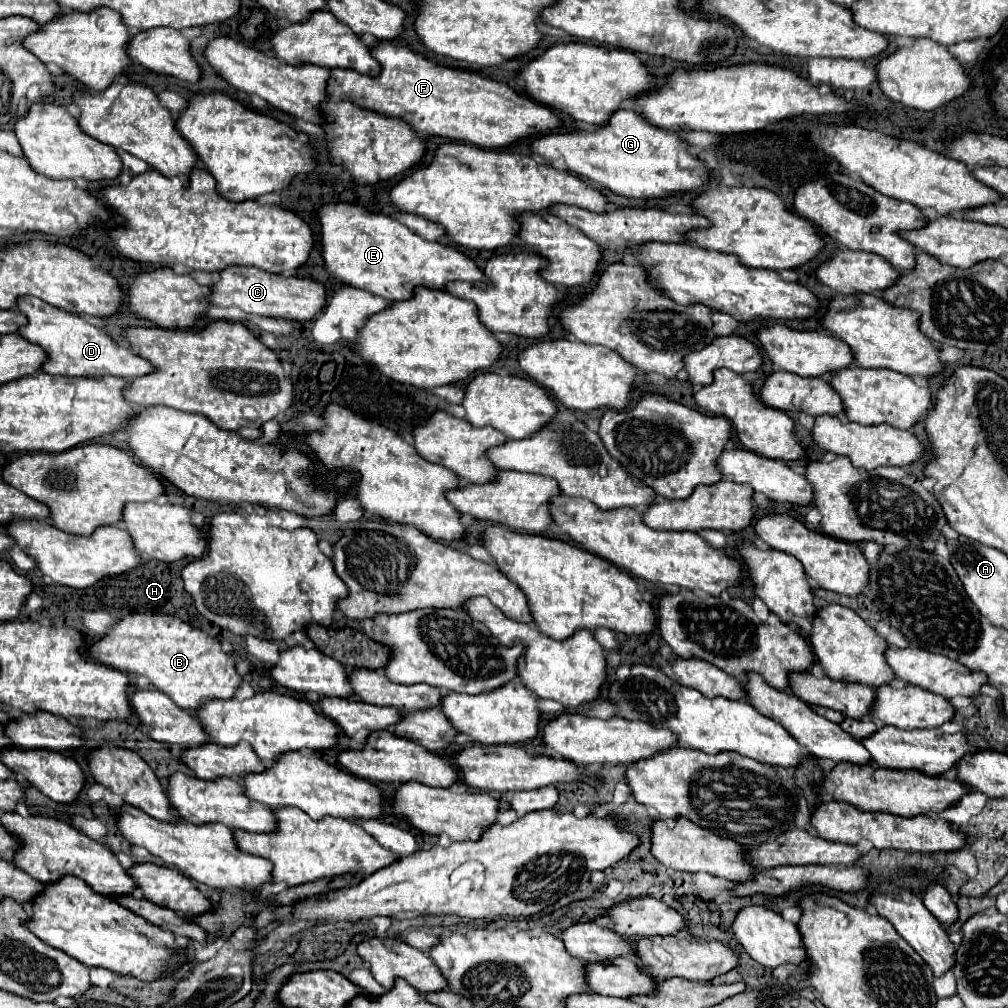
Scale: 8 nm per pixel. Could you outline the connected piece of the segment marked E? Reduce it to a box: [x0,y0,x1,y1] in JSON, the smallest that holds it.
[317,204,485,302]

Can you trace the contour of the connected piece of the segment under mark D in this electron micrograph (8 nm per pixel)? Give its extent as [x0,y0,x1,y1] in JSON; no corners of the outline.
[17,296,153,380]

